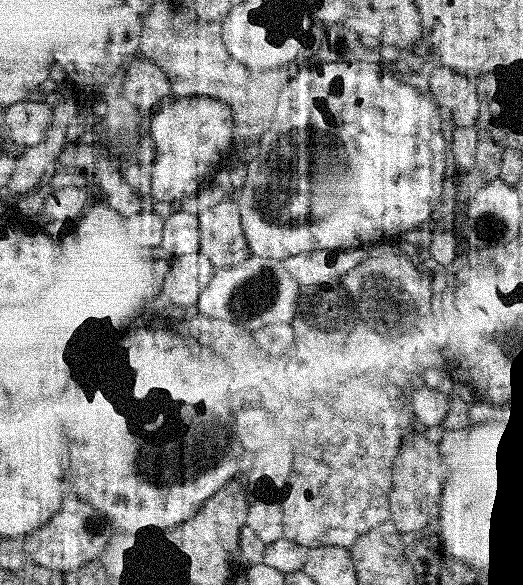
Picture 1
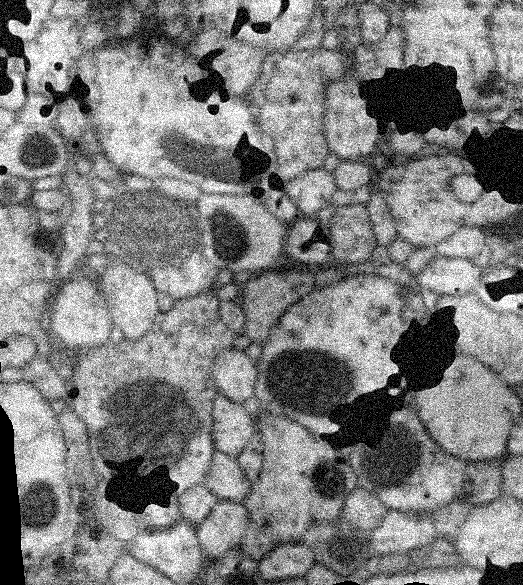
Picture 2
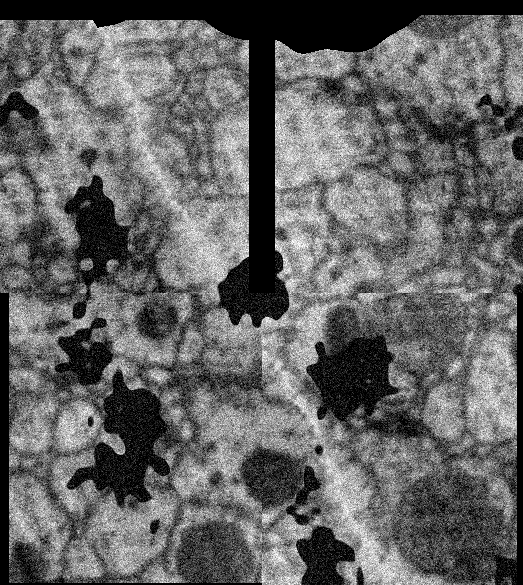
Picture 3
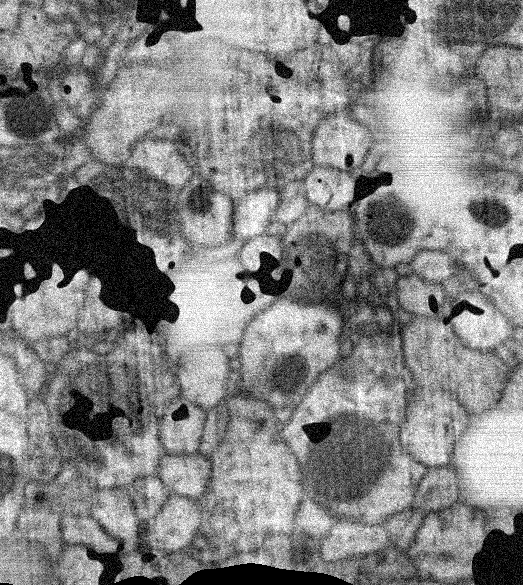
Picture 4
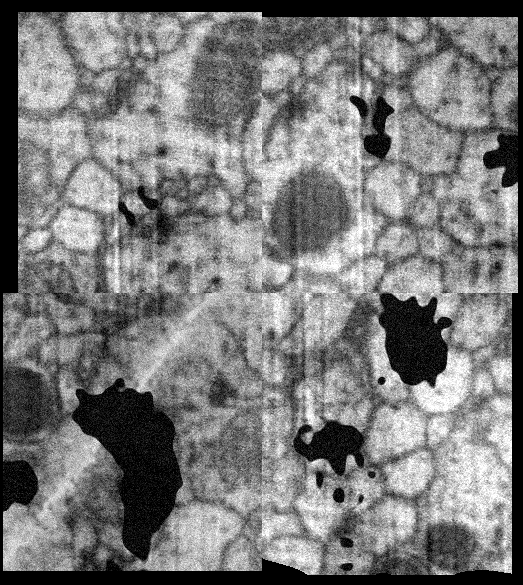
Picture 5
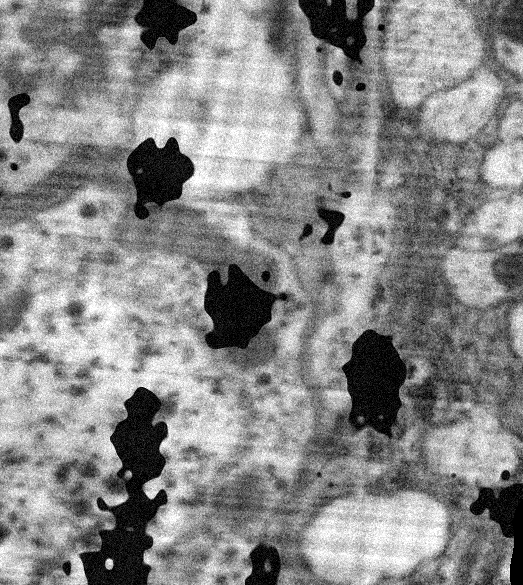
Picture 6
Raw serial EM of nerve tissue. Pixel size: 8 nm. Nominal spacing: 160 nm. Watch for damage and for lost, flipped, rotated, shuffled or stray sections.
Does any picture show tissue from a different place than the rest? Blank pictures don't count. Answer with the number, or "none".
6

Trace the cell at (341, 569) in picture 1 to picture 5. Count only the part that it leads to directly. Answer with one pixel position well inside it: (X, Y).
(318, 504)

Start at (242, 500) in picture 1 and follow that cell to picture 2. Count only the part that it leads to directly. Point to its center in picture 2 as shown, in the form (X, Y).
(304, 482)

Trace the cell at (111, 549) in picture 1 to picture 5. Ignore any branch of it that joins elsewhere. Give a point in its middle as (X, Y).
(272, 271)

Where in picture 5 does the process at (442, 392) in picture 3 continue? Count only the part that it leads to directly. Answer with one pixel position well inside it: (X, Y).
(330, 313)

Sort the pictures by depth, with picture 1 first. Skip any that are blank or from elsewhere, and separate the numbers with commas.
1, 2, 3, 4, 5

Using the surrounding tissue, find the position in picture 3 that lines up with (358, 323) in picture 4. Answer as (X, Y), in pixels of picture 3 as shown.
(194, 432)

